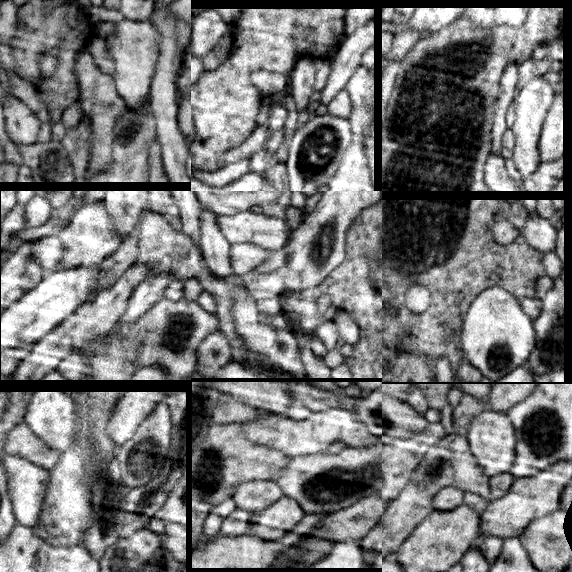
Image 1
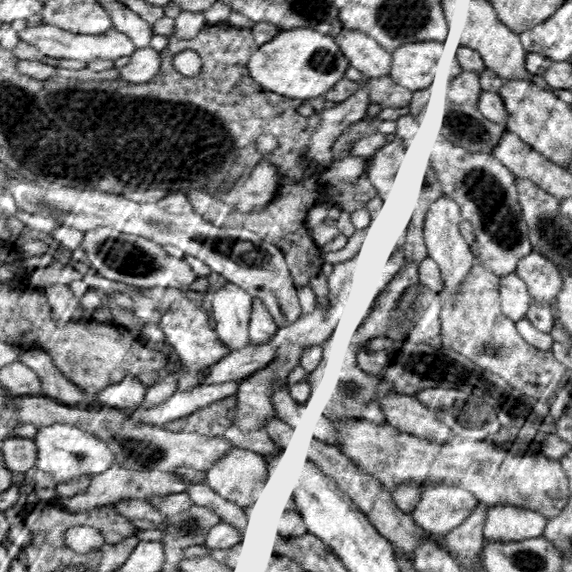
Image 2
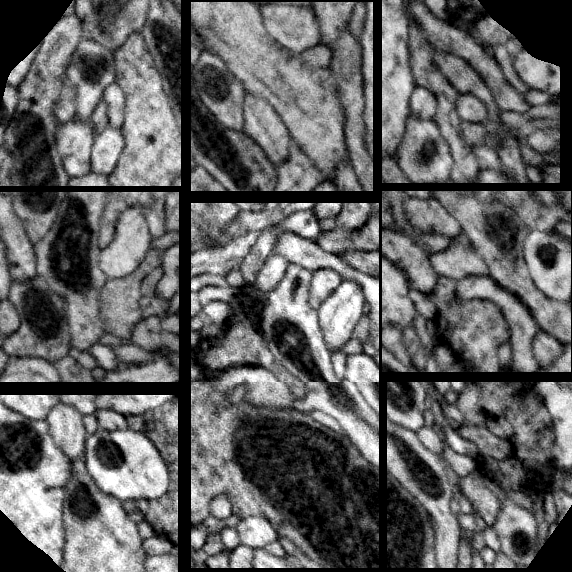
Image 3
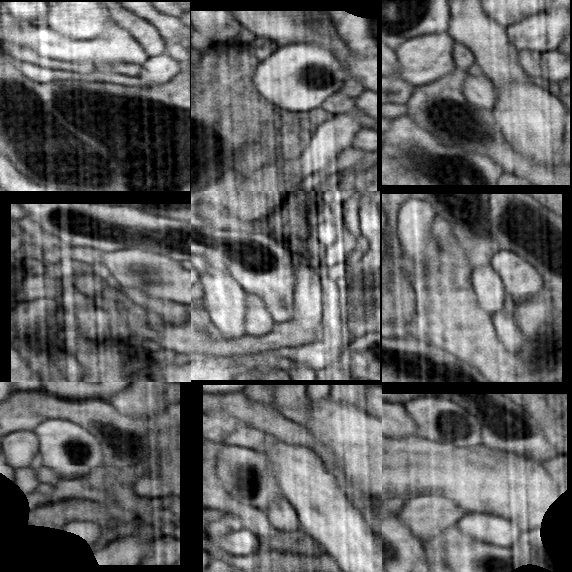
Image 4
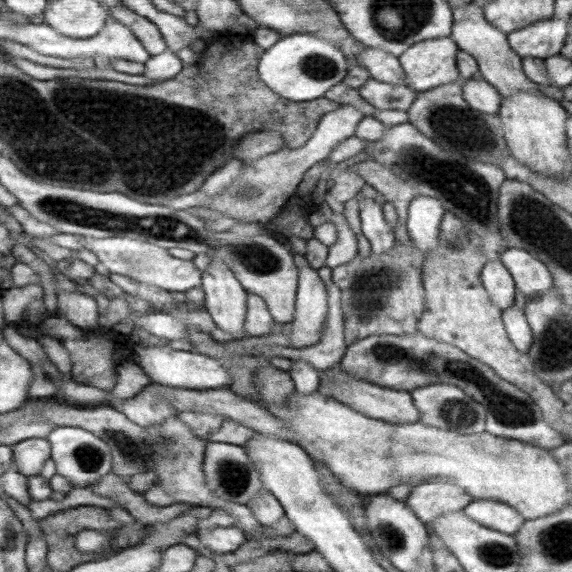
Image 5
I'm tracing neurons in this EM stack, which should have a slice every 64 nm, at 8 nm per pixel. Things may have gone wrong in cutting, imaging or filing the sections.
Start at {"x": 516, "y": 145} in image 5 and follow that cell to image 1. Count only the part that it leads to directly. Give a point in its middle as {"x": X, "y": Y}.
{"x": 441, "y": 541}

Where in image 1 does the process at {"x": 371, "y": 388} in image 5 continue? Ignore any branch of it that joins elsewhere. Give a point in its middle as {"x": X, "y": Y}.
{"x": 140, "y": 396}

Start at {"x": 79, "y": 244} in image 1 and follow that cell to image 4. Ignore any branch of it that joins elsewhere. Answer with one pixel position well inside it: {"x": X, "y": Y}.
{"x": 246, "y": 475}

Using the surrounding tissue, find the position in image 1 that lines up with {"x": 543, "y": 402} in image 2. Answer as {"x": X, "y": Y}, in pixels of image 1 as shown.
{"x": 145, "y": 533}

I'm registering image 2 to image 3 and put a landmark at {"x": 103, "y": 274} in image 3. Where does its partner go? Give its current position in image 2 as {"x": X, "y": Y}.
{"x": 445, "y": 199}

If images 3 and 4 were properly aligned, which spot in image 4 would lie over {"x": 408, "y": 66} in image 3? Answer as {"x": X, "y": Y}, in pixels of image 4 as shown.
{"x": 318, "y": 539}

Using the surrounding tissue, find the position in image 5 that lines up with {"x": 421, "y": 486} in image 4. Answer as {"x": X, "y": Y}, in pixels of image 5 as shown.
{"x": 426, "y": 473}

